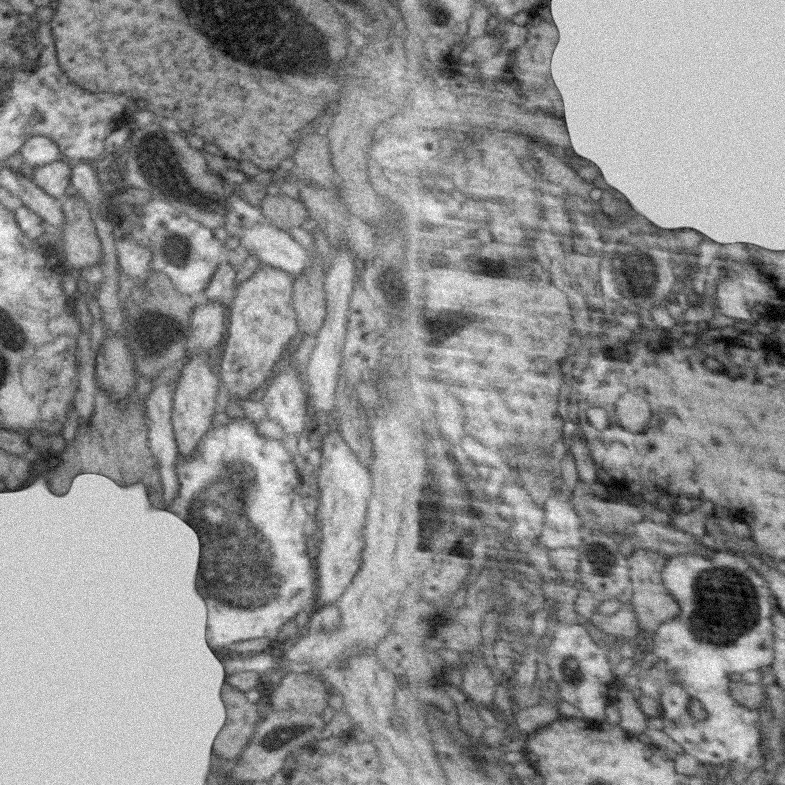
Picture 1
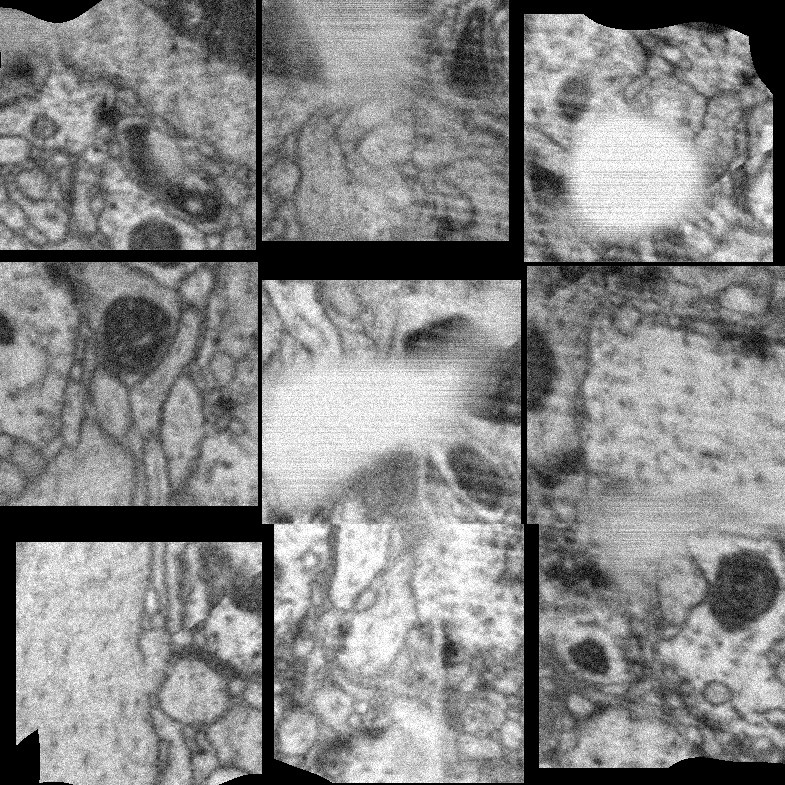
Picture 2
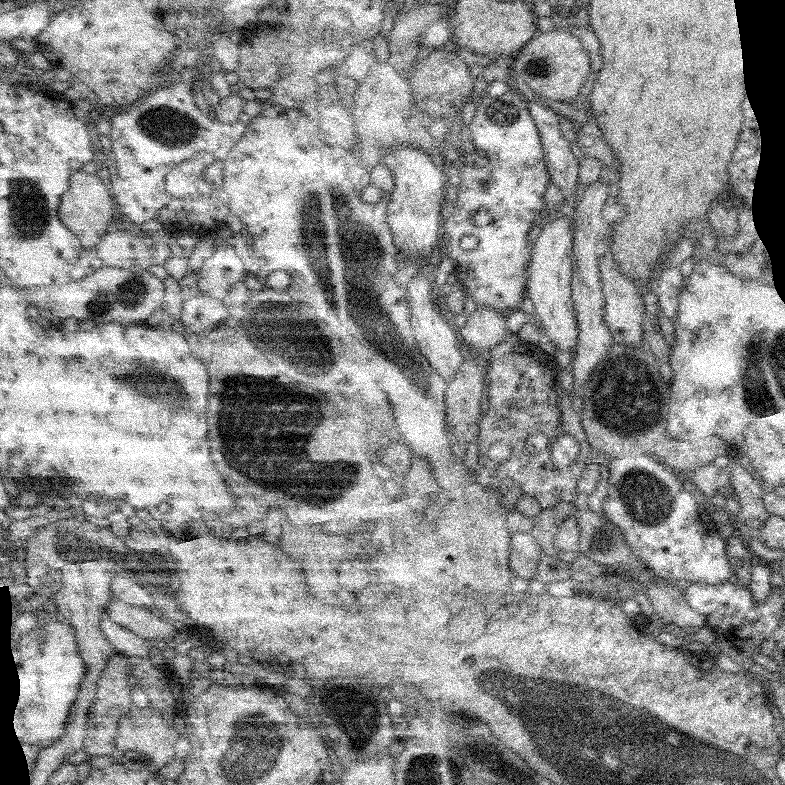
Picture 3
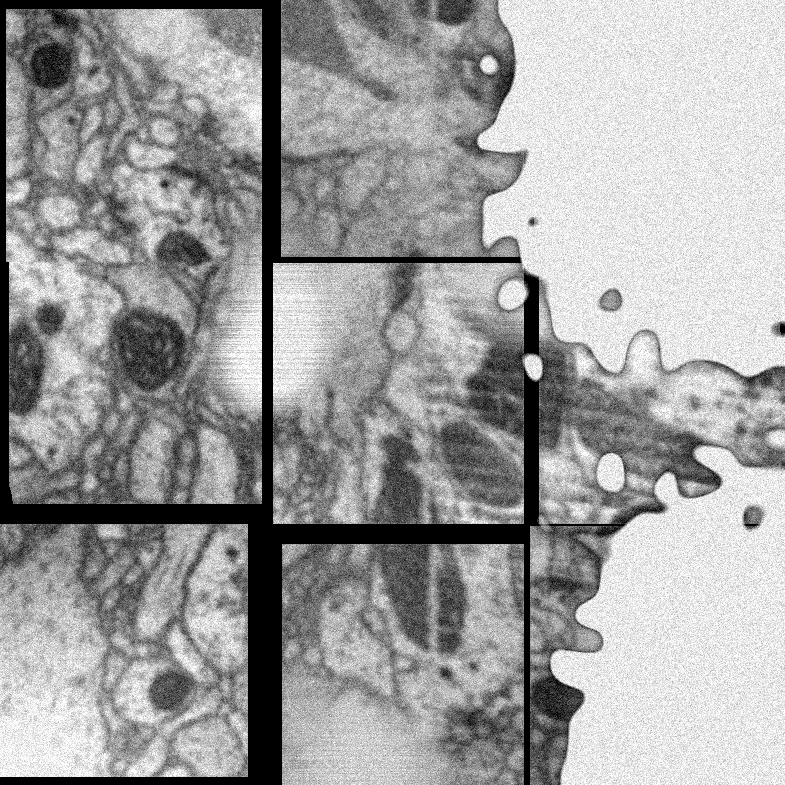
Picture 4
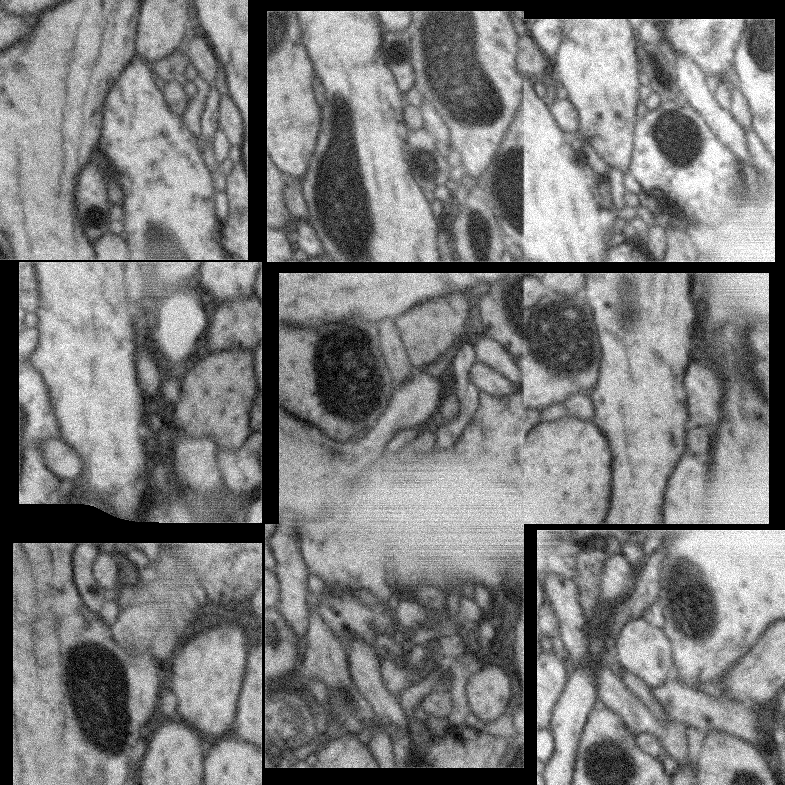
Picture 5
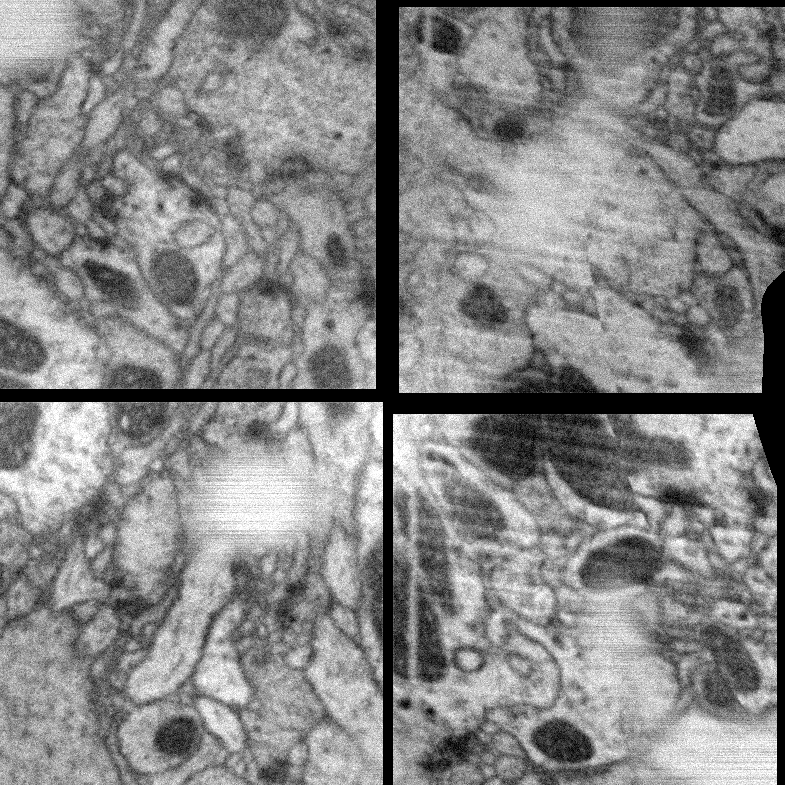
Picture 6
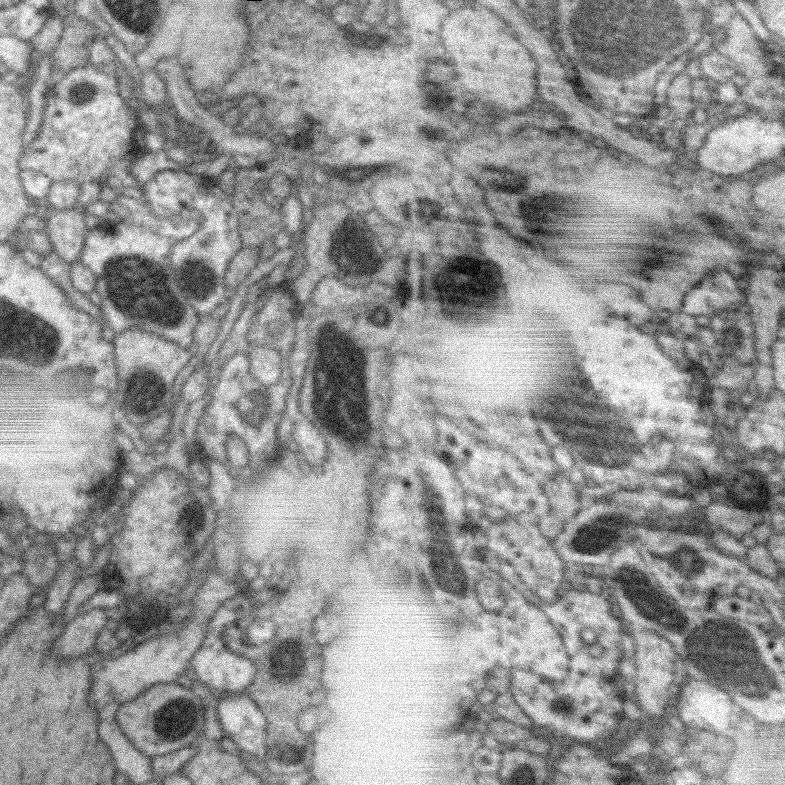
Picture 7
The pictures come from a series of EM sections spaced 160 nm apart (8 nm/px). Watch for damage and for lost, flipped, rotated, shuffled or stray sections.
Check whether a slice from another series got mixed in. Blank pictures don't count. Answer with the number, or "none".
5

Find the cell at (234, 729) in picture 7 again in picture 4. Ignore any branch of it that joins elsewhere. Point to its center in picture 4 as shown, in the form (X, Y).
(201, 671)

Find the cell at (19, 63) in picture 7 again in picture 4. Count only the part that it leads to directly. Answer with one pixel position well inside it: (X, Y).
(11, 28)

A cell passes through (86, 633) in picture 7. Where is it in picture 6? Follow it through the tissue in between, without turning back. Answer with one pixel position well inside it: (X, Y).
(99, 635)

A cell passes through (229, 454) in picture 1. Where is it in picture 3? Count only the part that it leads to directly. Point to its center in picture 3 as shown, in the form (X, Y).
(510, 187)

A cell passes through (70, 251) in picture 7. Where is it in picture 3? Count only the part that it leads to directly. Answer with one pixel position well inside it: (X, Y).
(778, 534)

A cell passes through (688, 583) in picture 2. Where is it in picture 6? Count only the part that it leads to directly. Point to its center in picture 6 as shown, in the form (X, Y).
(656, 681)

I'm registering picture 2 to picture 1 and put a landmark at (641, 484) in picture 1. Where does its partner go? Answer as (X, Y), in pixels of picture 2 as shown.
(656, 479)

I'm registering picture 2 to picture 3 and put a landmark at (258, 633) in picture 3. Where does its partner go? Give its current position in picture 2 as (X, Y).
(554, 196)

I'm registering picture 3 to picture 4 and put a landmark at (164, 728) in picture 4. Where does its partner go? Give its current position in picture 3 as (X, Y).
(537, 23)

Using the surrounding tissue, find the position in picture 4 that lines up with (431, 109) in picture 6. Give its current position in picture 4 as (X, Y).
(436, 79)

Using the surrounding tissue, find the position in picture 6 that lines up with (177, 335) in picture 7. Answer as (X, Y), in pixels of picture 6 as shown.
(167, 350)

